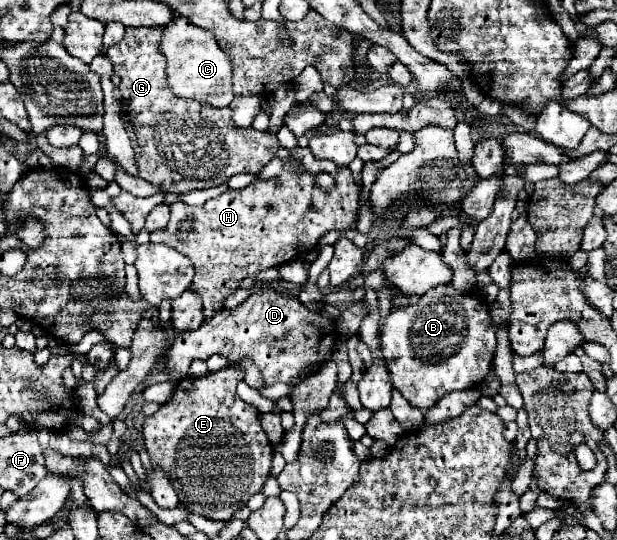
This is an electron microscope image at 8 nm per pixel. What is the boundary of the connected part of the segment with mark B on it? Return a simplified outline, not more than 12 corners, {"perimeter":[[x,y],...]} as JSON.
{"perimeter":[[451,285],[391,311],[393,387],[421,411],[477,387],[495,353],[487,301]]}

